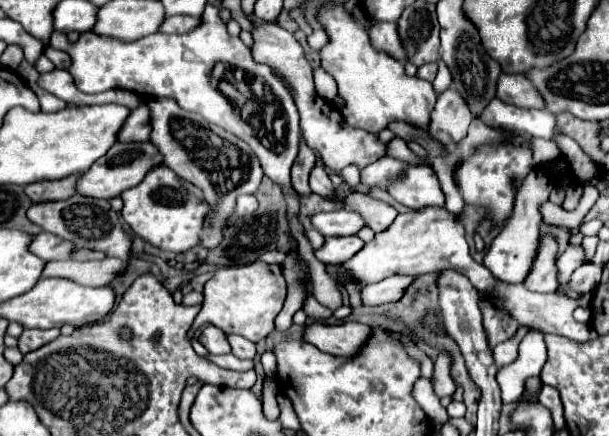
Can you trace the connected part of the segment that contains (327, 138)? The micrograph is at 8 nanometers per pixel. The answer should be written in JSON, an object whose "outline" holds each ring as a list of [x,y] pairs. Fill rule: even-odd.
{"outline":[[[256,23],[252,37],[254,37],[252,55],[256,57],[256,61],[270,65],[272,69],[276,69],[280,75],[288,79],[294,93],[294,103],[300,113],[302,137],[322,157],[322,163],[326,165],[326,169],[334,169],[340,173],[346,165],[352,165],[352,163],[356,163],[362,169],[384,155],[384,143],[380,143],[376,135],[344,125],[340,111],[336,111],[330,101],[318,97],[312,81],[312,69],[302,53],[302,47],[292,37],[292,33],[284,31],[276,23]]]}

